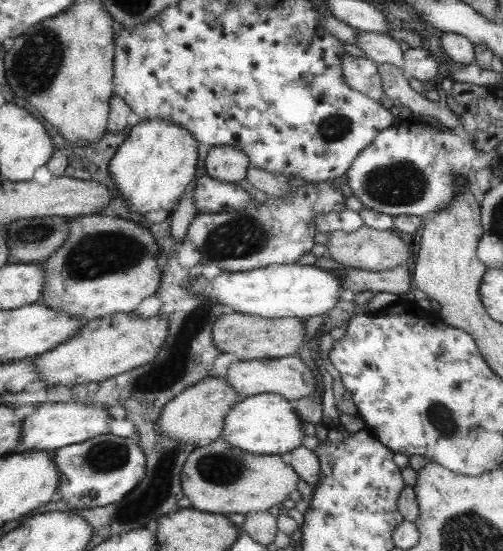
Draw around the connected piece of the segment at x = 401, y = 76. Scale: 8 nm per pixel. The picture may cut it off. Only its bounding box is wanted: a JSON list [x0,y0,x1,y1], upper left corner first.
[376,64,460,131]

